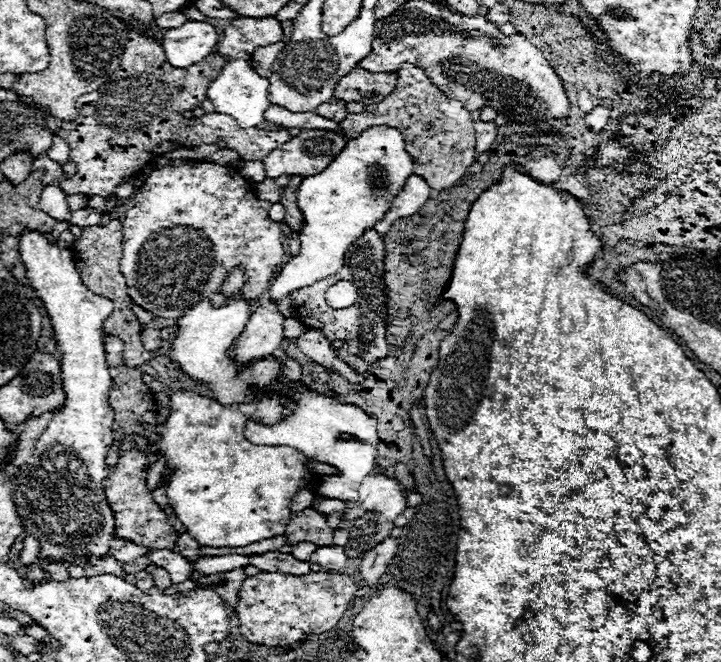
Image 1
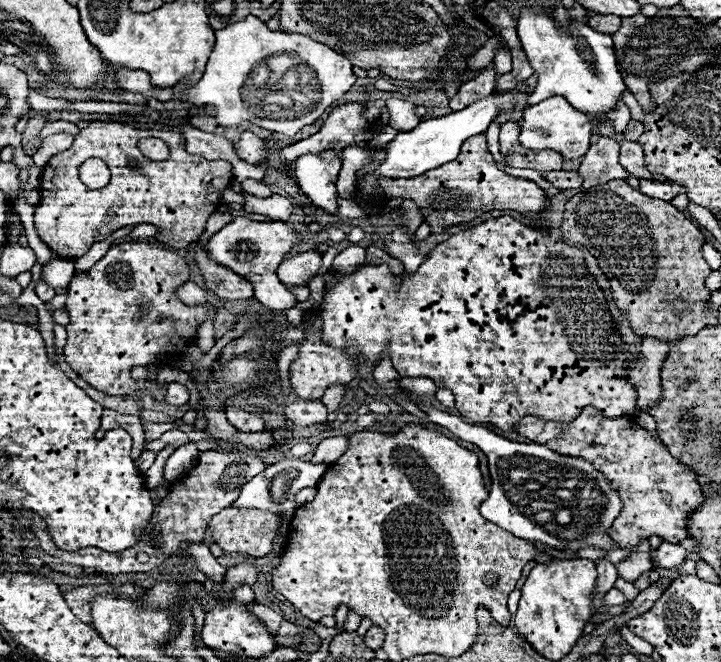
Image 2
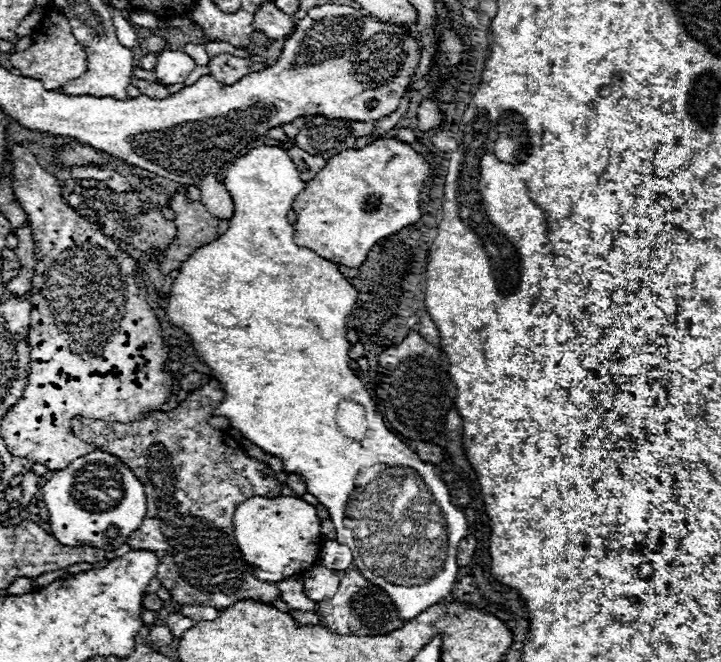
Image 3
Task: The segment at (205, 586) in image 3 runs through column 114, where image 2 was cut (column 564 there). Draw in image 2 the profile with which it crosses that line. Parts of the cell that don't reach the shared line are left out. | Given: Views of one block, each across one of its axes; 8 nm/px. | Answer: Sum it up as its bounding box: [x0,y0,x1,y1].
[516,406,704,548]

